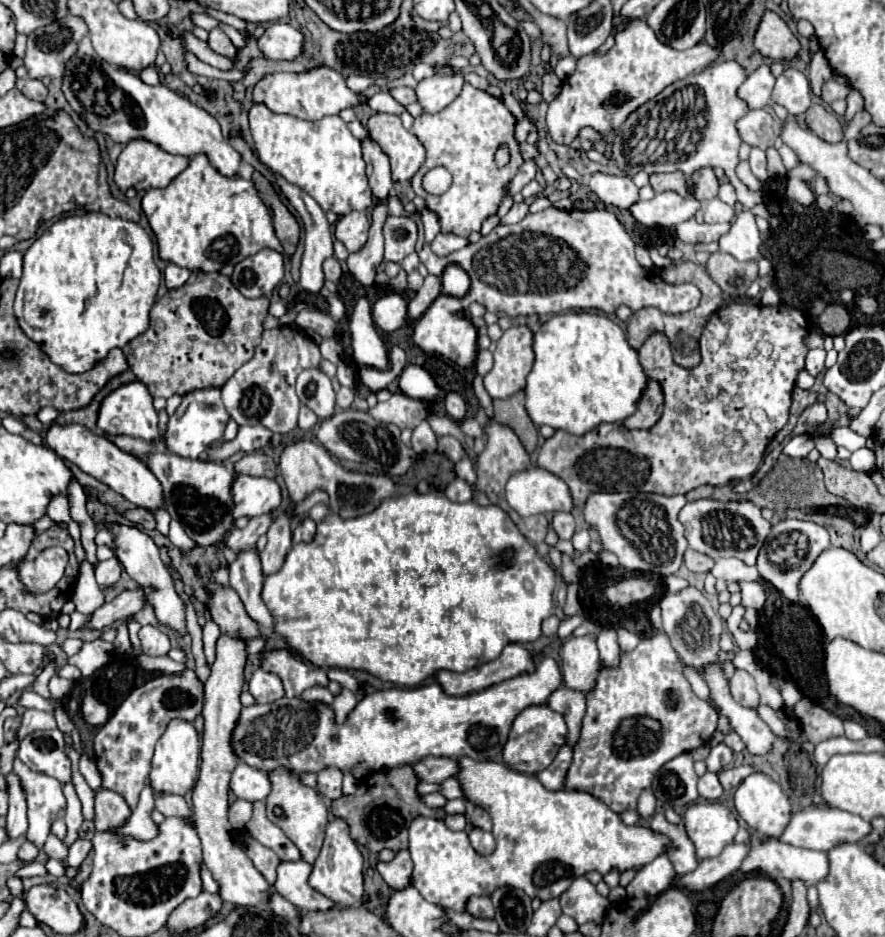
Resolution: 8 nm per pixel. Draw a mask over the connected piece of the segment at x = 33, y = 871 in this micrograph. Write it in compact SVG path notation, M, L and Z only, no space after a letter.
M31 862L28 864L24 864L16 873L15 877L18 877L20 879L26 878L26 877L34 877L34 876L45 876L47 875L47 870L44 866L44 864L41 864L39 862Z

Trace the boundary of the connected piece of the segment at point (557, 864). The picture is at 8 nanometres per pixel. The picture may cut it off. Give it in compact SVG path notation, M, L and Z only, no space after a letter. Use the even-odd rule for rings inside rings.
M459 758L459 762L461 762L461 774L457 774L457 778L459 778L461 784L463 784L465 798L471 800L473 804L485 808L485 810L491 814L491 818L493 818L493 836L495 836L497 846L495 846L493 854L487 854L487 856L485 856L485 854L477 854L470 844L468 834L465 831L454 832L453 830L449 830L449 828L445 828L445 826L443 826L443 820L417 816L417 818L411 822L411 826L409 826L409 852L411 852L411 860L413 860L413 864L415 864L415 868L413 868L413 886L419 890L419 894L421 894L427 902L433 902L433 904L437 904L437 906L441 906L441 908L449 908L449 910L455 910L455 912L465 912L465 906L467 906L467 902L469 902L471 896L491 896L497 888L503 888L503 886L519 888L519 890L523 890L529 898L551 900L551 898L561 896L561 894L569 888L569 884L571 884L575 878L579 878L579 876L583 876L583 874L587 874L587 872L591 872L591 870L601 872L601 874L607 874L607 872L611 872L613 868L619 870L619 872L625 872L625 870L641 870L641 868L647 866L651 860L655 860L657 856L661 856L667 846L671 846L671 840L669 840L669 836L665 836L665 834L653 832L651 828L641 826L641 824L627 826L603 800L591 796L589 792L581 792L581 790L555 790L555 792L551 792L551 790L545 790L543 784L541 784L535 776L515 772L515 770L503 766L503 764L495 764L495 762L473 762L471 758Z

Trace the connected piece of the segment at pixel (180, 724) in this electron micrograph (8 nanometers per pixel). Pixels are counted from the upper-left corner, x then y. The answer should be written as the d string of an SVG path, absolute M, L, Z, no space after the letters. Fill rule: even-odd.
M181 718L171 720L167 730L163 732L163 736L159 738L159 742L155 746L153 768L149 774L153 790L183 796L185 792L189 792L195 786L197 774L199 774L199 764L201 764L201 738L195 730L195 724L181 720Z

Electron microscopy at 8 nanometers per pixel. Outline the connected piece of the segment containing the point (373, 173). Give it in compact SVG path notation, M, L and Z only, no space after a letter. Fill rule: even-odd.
M367 136L361 142L361 148L363 148L363 160L367 162L367 178L373 188L373 194L375 194L375 198L383 200L383 198L387 198L387 194L393 186L389 158L371 136Z

